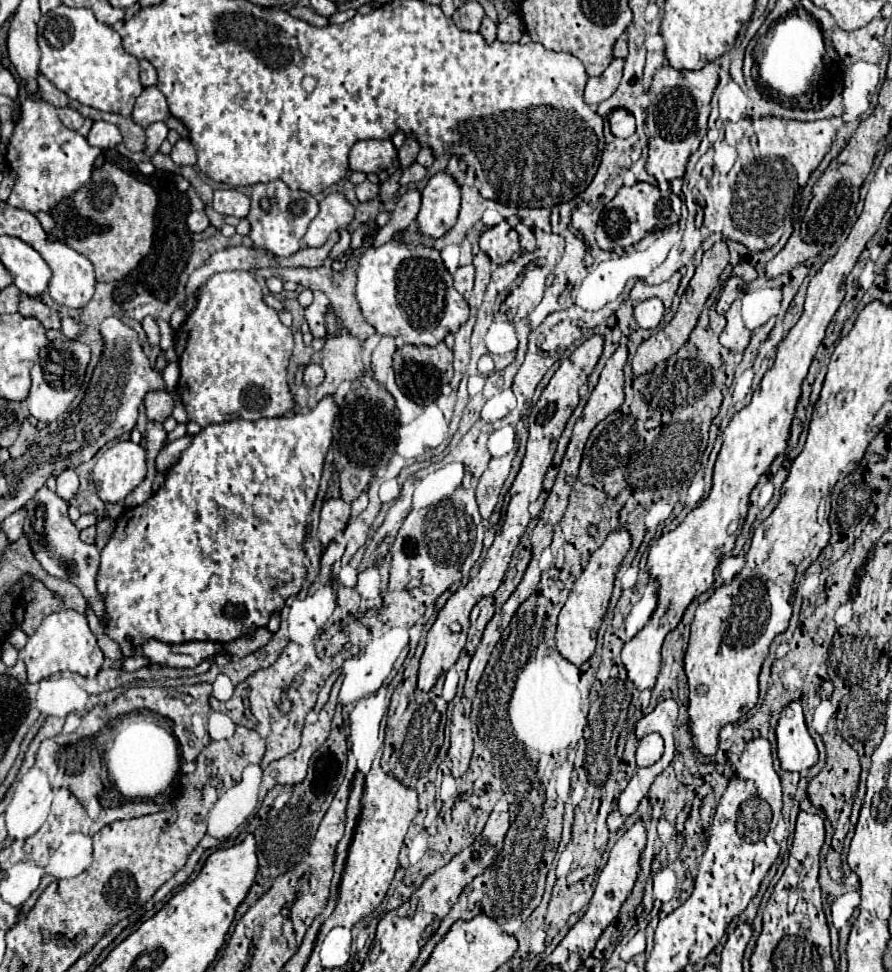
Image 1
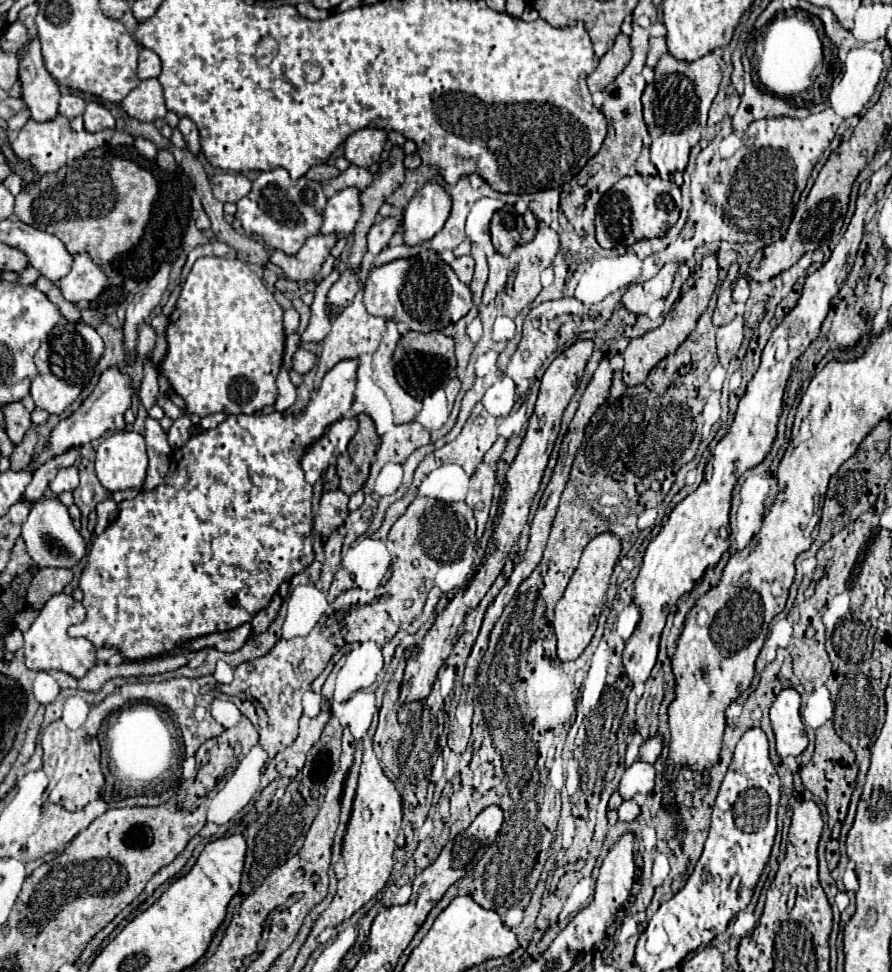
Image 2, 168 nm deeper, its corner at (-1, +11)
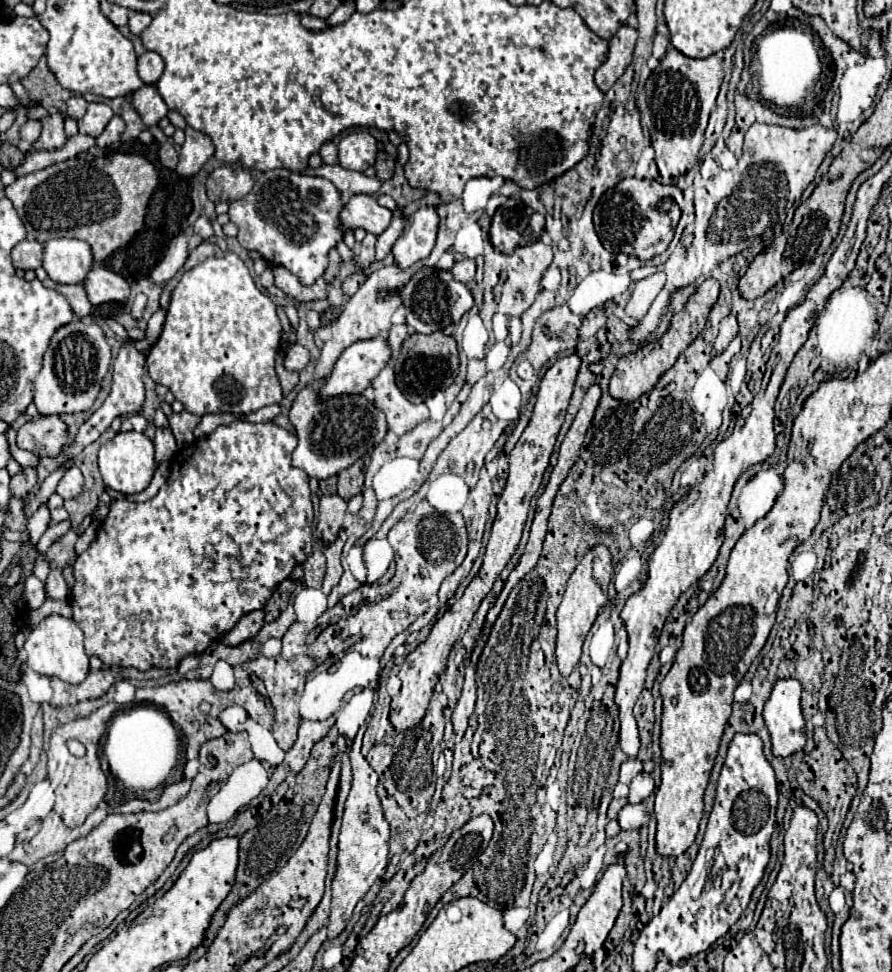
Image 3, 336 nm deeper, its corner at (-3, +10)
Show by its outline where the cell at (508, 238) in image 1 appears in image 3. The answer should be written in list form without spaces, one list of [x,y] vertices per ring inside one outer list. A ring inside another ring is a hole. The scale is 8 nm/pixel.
[[[511,198],[507,204],[497,208],[491,220],[491,244],[503,254],[513,254],[513,250],[523,244],[523,230],[527,228],[527,220],[529,216],[525,212],[525,206]]]

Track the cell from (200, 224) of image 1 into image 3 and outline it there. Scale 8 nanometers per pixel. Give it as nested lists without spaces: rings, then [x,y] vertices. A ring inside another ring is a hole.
[[[199,216],[197,222],[195,222],[195,232],[201,236],[201,238],[211,238],[213,236],[213,226],[211,222],[205,218],[205,216]]]

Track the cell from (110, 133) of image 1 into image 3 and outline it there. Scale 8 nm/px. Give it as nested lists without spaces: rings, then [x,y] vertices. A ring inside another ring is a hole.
[[[93,102],[93,104],[89,104],[89,108],[87,108],[87,114],[81,118],[81,122],[79,122],[79,130],[83,132],[83,134],[89,134],[89,136],[99,136],[103,130],[105,130],[105,126],[109,124],[109,120],[113,118],[113,110],[107,106],[107,104],[97,104],[97,102]]]

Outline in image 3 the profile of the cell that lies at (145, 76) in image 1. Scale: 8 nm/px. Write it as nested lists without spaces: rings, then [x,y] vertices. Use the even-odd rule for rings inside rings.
[[[145,52],[143,56],[139,56],[137,72],[145,84],[155,84],[163,74],[163,68],[165,68],[165,62],[157,52]]]

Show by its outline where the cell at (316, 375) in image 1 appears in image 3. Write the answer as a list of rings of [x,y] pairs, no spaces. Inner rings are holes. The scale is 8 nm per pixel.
[[[291,344],[289,352],[285,356],[285,368],[301,372],[309,364],[309,360],[311,360],[311,356],[309,356],[307,348],[303,348],[301,344]]]

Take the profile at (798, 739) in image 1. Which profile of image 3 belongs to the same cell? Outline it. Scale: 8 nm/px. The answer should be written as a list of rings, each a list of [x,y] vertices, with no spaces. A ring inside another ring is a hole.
[[[793,678],[779,680],[765,704],[763,718],[771,734],[773,756],[789,758],[805,746],[805,720],[801,714],[801,684]]]

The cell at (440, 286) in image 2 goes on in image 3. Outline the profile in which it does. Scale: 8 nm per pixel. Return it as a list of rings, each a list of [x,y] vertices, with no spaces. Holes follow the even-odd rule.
[[[423,266],[421,270],[417,270],[413,278],[397,290],[381,290],[379,298],[385,300],[393,294],[401,296],[403,306],[407,310],[407,324],[419,334],[433,334],[449,324],[457,324],[461,316],[469,312],[473,306],[473,296],[463,282],[457,282],[449,270],[431,268],[431,266]]]

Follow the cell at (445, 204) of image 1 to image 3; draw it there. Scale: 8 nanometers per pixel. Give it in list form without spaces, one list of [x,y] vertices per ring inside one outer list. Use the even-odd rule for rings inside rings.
[[[423,206],[409,218],[405,218],[405,226],[401,236],[393,246],[395,262],[401,268],[409,268],[417,260],[423,260],[431,254],[439,230],[439,214],[433,206]]]

